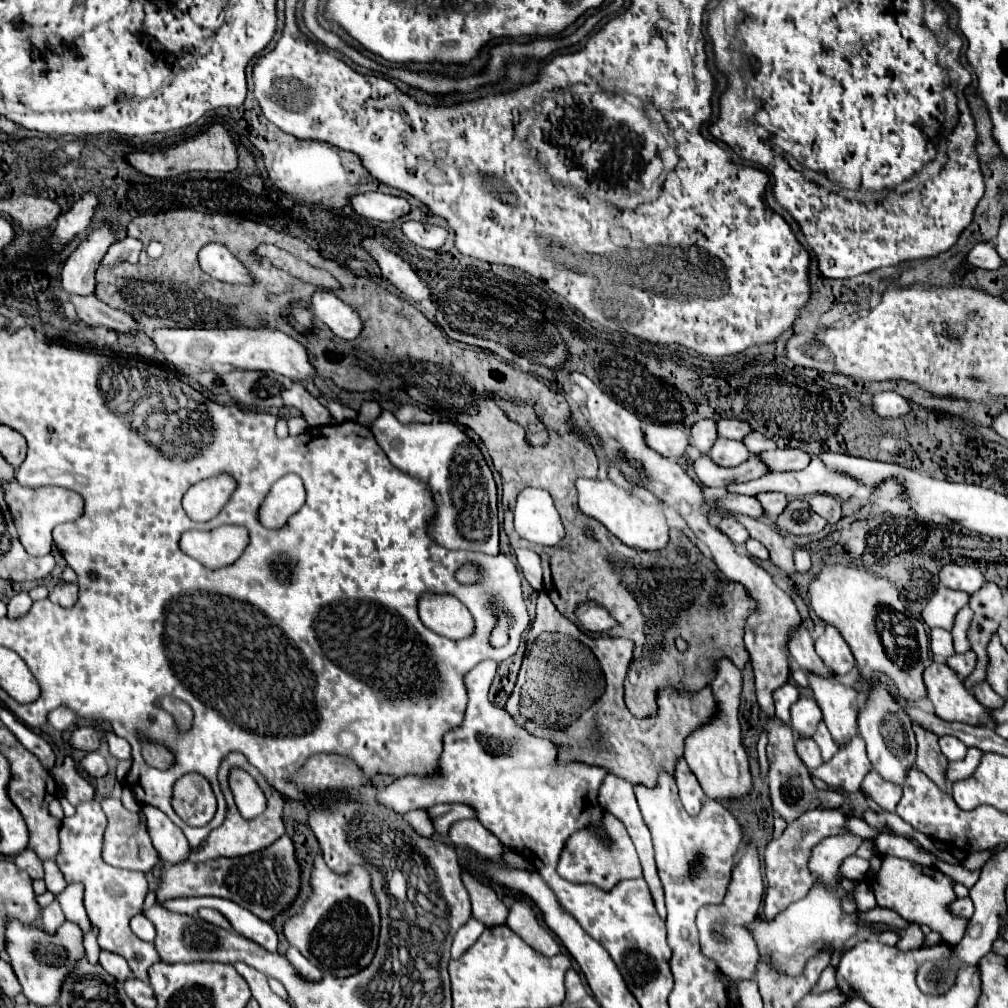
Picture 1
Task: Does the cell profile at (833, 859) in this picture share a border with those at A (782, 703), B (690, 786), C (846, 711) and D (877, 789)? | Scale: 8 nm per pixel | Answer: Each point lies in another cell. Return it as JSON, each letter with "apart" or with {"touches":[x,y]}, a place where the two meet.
{"A":"apart","B":"apart","C":"apart","D":"apart"}

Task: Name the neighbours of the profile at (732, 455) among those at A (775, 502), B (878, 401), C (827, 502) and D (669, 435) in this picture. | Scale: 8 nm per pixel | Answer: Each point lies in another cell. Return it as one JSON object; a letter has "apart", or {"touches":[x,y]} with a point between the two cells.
{"A":"apart","B":"apart","C":"apart","D":"apart"}

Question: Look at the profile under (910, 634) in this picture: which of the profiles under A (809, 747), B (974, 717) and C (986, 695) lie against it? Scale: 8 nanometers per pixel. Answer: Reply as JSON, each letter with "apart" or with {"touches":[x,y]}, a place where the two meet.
{"A":"apart","B":{"touches":[924,682]},"C":"apart"}

